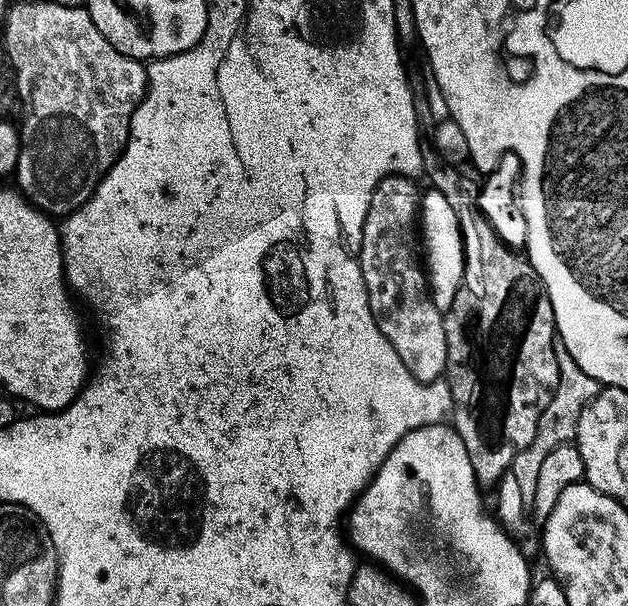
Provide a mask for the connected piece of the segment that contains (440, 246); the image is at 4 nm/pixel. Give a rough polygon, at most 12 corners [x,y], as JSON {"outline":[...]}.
{"outline":[[440,189],[423,190],[428,286],[451,310],[464,287],[464,231]]}

